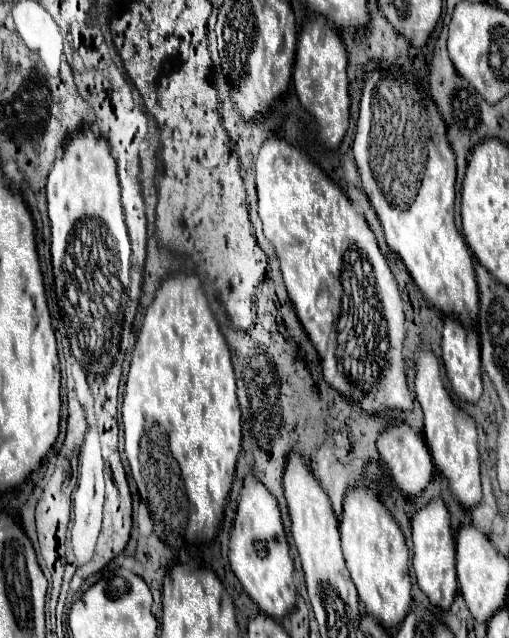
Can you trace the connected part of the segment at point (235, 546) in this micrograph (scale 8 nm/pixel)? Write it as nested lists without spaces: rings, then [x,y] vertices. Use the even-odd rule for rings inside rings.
[[[246,476],[244,488],[240,494],[232,534],[230,534],[230,566],[236,578],[240,580],[244,592],[258,604],[260,612],[282,620],[286,614],[294,610],[296,588],[294,588],[294,566],[288,548],[288,540],[284,534],[284,526],[280,520],[280,510],[276,498],[256,480],[254,476]]]

